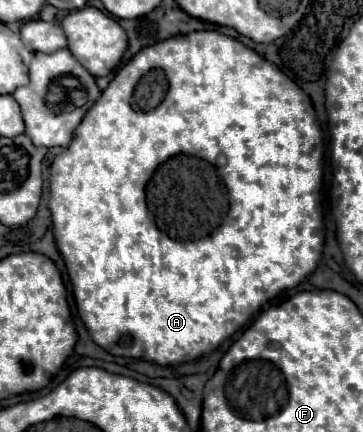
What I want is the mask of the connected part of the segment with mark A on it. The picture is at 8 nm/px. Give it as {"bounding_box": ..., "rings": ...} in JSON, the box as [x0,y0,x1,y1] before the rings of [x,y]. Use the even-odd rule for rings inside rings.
{"bounding_box":[48,30,324,366],"rings":[[[202,30],[202,32],[172,36],[148,48],[142,48],[126,66],[118,70],[114,80],[96,100],[94,108],[90,108],[90,112],[86,112],[86,116],[82,118],[82,124],[76,128],[70,146],[54,158],[50,168],[52,176],[50,176],[48,208],[52,212],[54,240],[66,262],[66,270],[74,286],[78,314],[84,326],[88,328],[88,332],[92,334],[92,340],[114,356],[140,358],[162,366],[196,360],[204,354],[214,352],[222,344],[222,340],[232,336],[232,330],[238,332],[244,324],[248,324],[252,316],[260,312],[260,306],[276,298],[280,290],[296,288],[308,274],[314,272],[324,248],[324,230],[320,230],[322,216],[318,204],[320,182],[322,182],[322,170],[318,164],[320,160],[322,160],[322,134],[316,124],[316,112],[312,108],[310,98],[274,64],[264,60],[254,50],[246,48],[240,40],[220,34],[216,30]]]}

